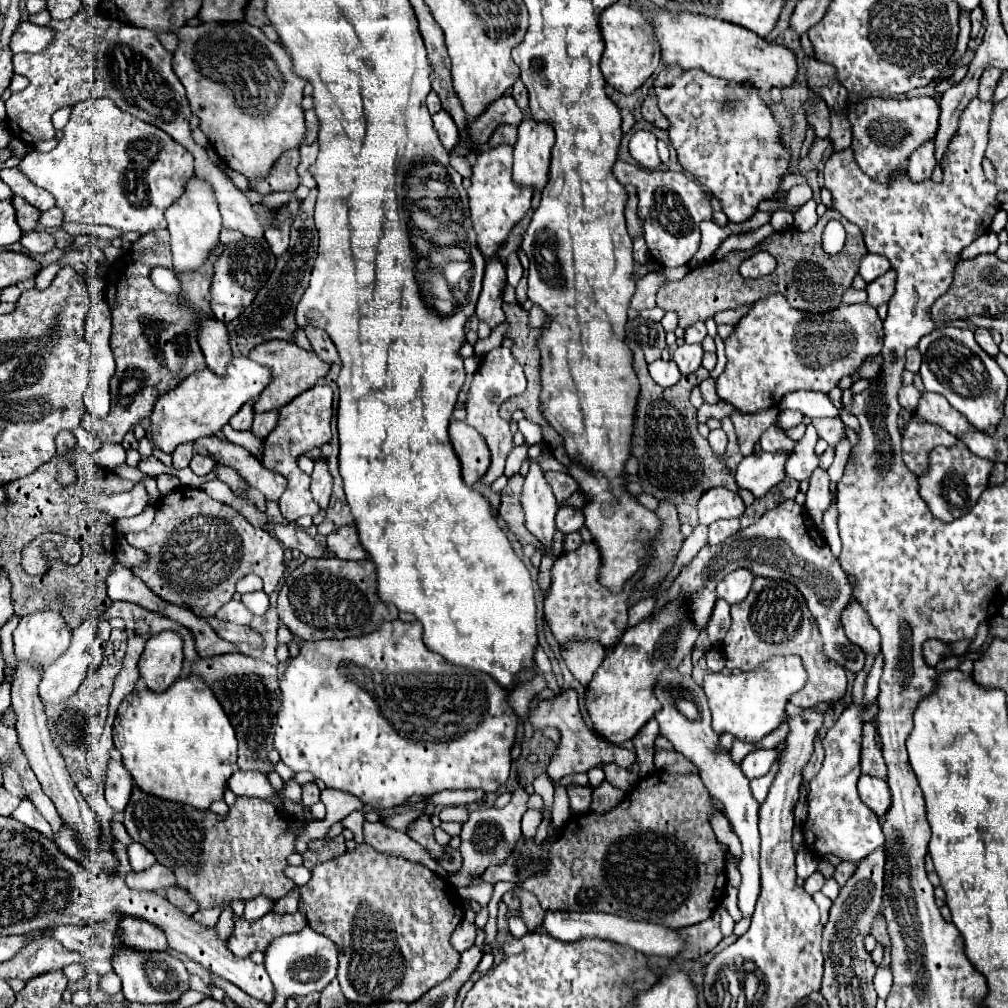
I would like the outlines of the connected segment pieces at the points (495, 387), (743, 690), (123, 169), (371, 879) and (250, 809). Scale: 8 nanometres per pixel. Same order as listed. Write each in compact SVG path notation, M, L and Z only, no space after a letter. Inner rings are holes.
M494 348L490 350L488 354L484 354L484 360L480 364L480 368L476 370L474 374L474 380L472 380L472 386L468 390L468 400L466 400L466 422L476 428L484 438L486 438L486 444L492 452L492 464L488 468L488 472L484 474L482 482L486 484L492 484L498 476L504 474L504 462L506 462L506 456L510 454L510 450L514 448L514 434L510 430L510 422L502 420L500 414L498 414L498 408L504 400L508 400L510 396L516 396L516 394L522 394L526 390L526 376L524 376L524 370L522 366L516 362L516 358L512 356L510 348Z
M798 656L772 658L766 664L766 670L760 672L742 672L736 676L724 676L720 672L708 674L702 682L702 690L712 712L712 728L716 734L730 732L744 742L762 740L784 722L784 706L788 704L788 698L806 684L806 678L806 670Z
M88 98L72 106L70 122L58 146L46 154L32 150L18 168L36 186L48 190L56 198L56 206L64 212L64 222L106 224L122 232L146 234L166 228L164 212L186 192L186 182L194 176L194 158L166 132L118 110L110 98Z
M362 842L356 850L346 852L330 862L312 868L308 884L300 886L302 906L306 910L308 926L332 938L340 948L338 982L346 1000L360 1006L378 1002L416 1002L438 982L450 978L458 968L460 954L450 946L450 934L464 918L462 898L456 888L430 872L420 862L410 862L402 856L388 856L370 844Z
M134 786L124 810L124 826L134 842L146 846L162 866L174 872L176 886L186 890L198 902L198 910L228 906L232 900L252 900L256 896L268 896L272 900L286 896L294 886L284 872L288 868L288 856L296 852L294 844L306 830L306 826L296 818L282 818L278 808L260 798L238 798L236 804L230 806L228 814L220 816L212 810L198 810L188 804L156 798L142 792L138 786Z

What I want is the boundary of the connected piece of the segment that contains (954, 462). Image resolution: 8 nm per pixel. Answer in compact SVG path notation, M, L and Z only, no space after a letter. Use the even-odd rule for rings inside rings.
M958 440L954 446L936 446L930 452L930 466L926 474L918 478L920 482L920 496L932 510L932 514L942 522L952 522L964 514L968 514L980 494L988 488L990 472L994 470L994 462L986 458L978 458L976 454L970 454L968 446L964 446L962 440Z

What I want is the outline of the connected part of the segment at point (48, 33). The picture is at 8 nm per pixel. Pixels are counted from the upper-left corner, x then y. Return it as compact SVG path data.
M24 20L18 24L10 40L10 48L12 52L42 52L50 42L54 42L54 28L36 26L30 20Z

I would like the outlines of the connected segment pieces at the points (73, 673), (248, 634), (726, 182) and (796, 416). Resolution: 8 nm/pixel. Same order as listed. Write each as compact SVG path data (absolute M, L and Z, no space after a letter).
M86 620L80 628L76 628L72 632L72 642L70 642L66 654L62 654L62 658L58 658L54 664L44 668L42 682L40 682L38 690L40 690L40 698L46 704L58 704L58 702L70 698L80 688L80 684L86 678L88 670L100 666L102 654L104 654L104 642L96 634L96 624L98 624L96 620Z
M216 616L204 618L204 620L216 630L216 634L220 634L228 642L234 642L234 644L248 642L252 646L260 646L260 642L262 642L260 634L256 634L250 626L238 626L238 624L232 624L232 622L222 622Z
M662 70L654 80L654 90L658 94L658 108L672 124L668 134L680 164L700 180L706 192L722 202L722 210L730 222L748 220L756 212L758 202L770 198L778 190L790 158L788 150L778 142L778 124L772 118L770 108L756 96L756 92L744 92L738 84L714 78L702 70Z
M786 410L786 412L780 412L780 414L778 414L776 426L782 428L782 430L788 430L788 428L792 428L792 426L798 426L800 422L802 422L802 412Z

